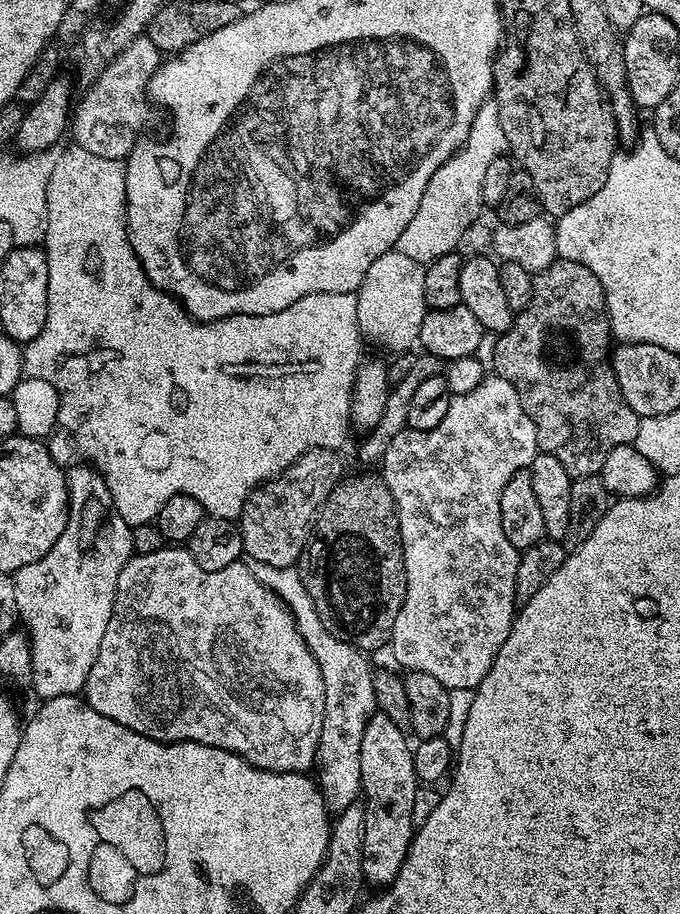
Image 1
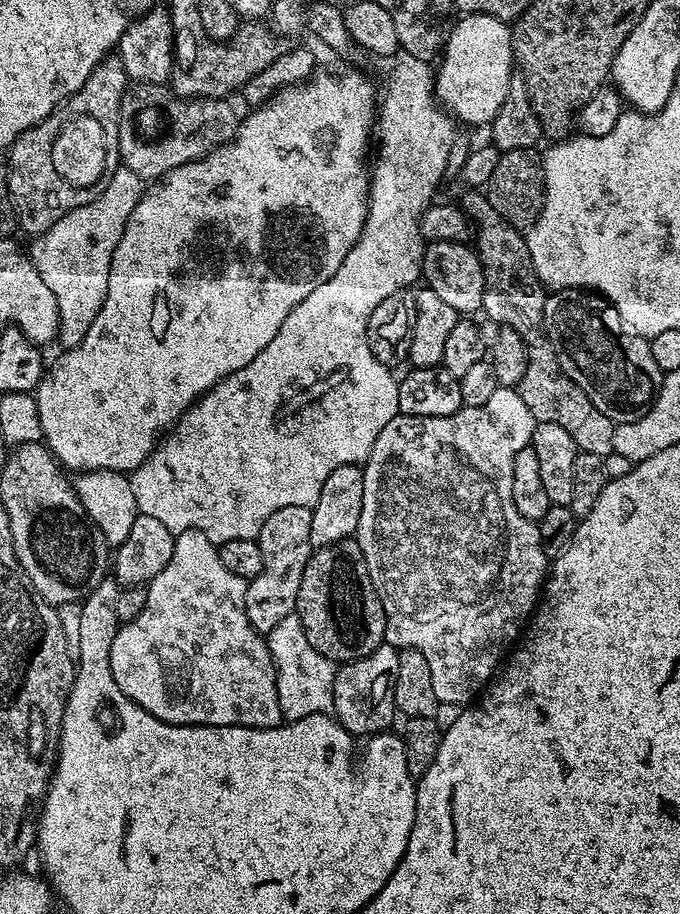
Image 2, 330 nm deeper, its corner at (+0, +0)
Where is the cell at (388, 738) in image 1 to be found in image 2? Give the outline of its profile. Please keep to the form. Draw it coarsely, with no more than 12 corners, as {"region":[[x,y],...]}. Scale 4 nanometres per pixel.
{"region":[[397,649],[337,667],[332,712],[353,737],[398,719]]}

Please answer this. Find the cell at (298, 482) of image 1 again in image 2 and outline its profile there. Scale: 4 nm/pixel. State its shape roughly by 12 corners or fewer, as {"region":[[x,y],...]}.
{"region":[[282,506],[258,537],[244,590],[254,631],[295,613],[314,551],[312,509]]}

